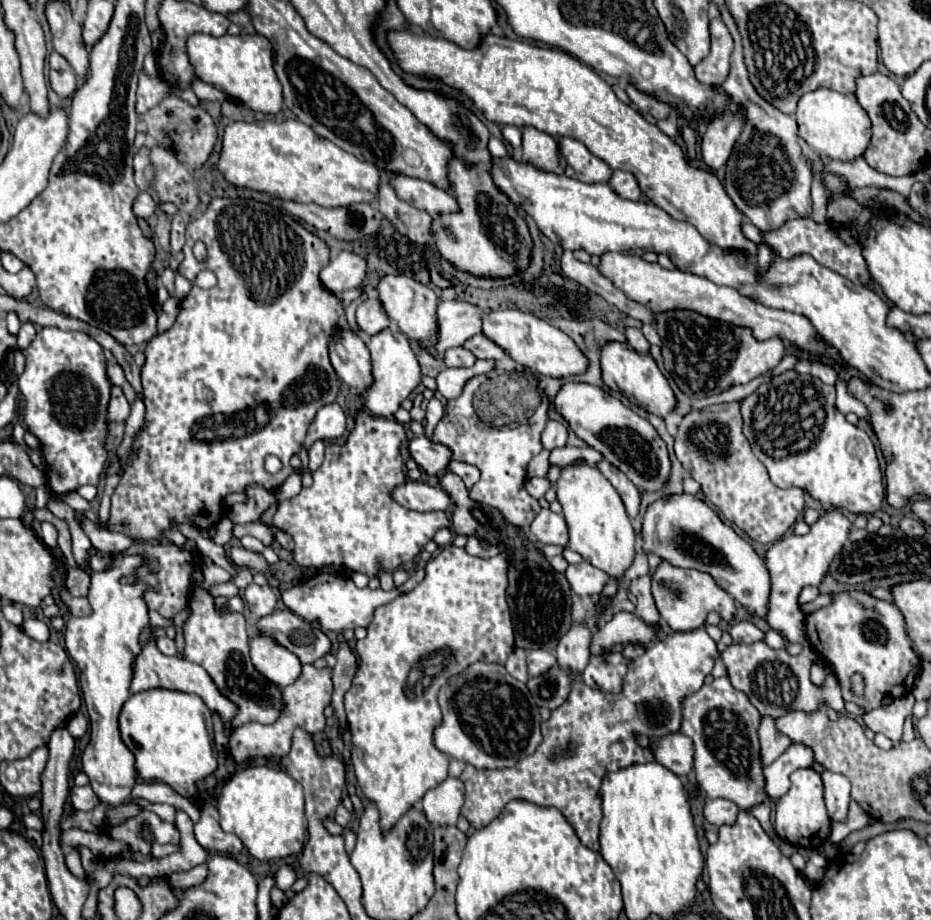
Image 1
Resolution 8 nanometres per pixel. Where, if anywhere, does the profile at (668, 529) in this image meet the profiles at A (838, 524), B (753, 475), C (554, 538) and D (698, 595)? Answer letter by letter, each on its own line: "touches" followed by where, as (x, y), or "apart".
A: touches (769, 586)
B: touches (719, 514)
C: apart
D: touches (703, 572)

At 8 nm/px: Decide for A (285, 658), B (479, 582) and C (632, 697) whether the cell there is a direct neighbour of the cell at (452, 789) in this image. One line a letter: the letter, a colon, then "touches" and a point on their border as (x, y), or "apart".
A: apart
B: touches (431, 788)
C: touches (464, 793)

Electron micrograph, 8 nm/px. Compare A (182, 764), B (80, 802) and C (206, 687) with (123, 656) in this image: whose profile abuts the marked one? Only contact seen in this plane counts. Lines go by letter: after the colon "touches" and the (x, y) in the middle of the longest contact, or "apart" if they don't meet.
A: touches (122, 738)
B: touches (94, 792)
C: touches (131, 671)

